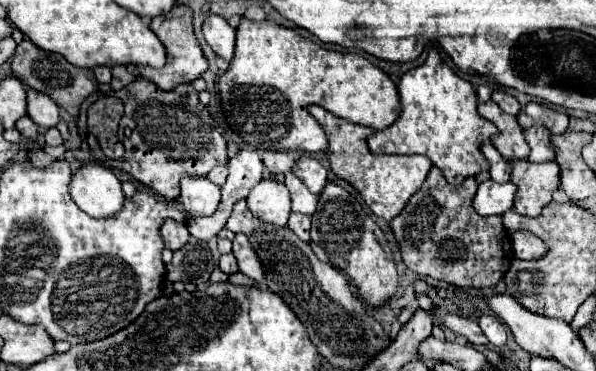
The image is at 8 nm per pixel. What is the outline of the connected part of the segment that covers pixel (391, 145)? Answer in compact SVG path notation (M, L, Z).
M432 47L420 67L400 77L398 95L402 111L390 127L374 131L368 137L372 153L426 155L434 167L442 169L444 177L452 185L460 185L462 179L488 171L488 161L480 153L480 143L490 139L496 133L496 127L478 115L478 97L474 87L442 61L438 49Z

